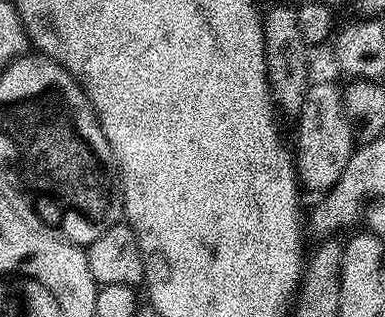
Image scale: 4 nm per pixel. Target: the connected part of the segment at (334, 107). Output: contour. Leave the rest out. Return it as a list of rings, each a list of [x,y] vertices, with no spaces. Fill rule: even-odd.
[[[315,82],[306,95],[302,112],[296,116],[296,123],[296,166],[301,186],[307,192],[325,193],[336,185],[336,181],[340,181],[340,173],[344,173],[344,165],[348,165],[348,157],[352,157],[356,146],[350,118],[342,108],[341,90],[330,83]]]

